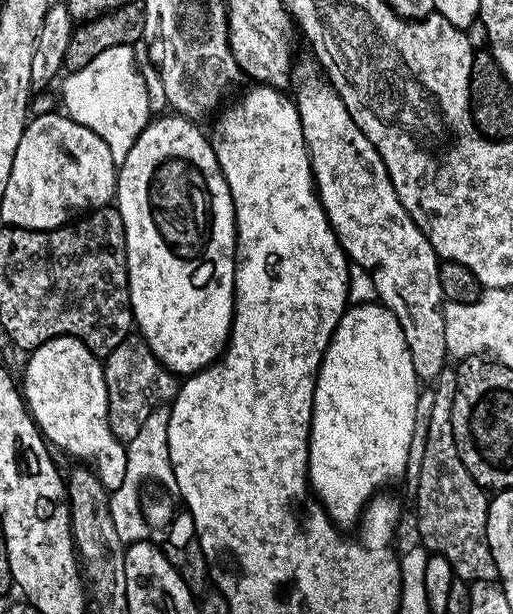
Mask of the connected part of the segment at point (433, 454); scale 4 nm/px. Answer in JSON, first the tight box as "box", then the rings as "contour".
{"box":[415,368,497,582],"contour":[[[446,368],[435,380],[437,390],[432,391],[431,425],[427,428],[427,445],[423,447],[423,464],[419,468],[419,492],[415,495],[417,502],[417,534],[420,545],[426,551],[443,556],[447,564],[451,564],[454,575],[464,582],[497,582],[497,565],[493,559],[491,548],[487,544],[487,516],[489,515],[489,499],[484,486],[480,486],[463,468],[463,460],[459,460],[459,448],[455,444],[455,432],[451,428],[451,408],[455,400],[457,387],[456,369]]]}

